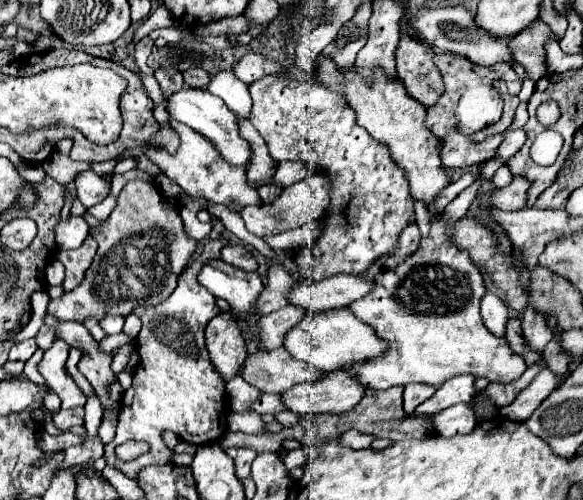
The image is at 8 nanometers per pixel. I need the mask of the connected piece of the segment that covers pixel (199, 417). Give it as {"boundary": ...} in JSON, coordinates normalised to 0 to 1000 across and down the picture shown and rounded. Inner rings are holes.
{"boundary":[[[377,472],[350,488],[340,516],[309,548],[305,572],[292,596],[268,612],[237,612],[226,620],[226,628],[244,640],[244,656],[233,672],[240,728],[230,736],[226,772],[213,784],[199,872],[178,892],[182,924],[226,960],[247,932],[292,924],[292,900],[278,880],[281,860],[295,860],[305,876],[336,892],[367,884],[388,864],[388,832],[395,824],[388,768],[364,744],[357,704],[350,704],[350,656],[379,620],[370,612],[370,596],[340,564],[340,544],[360,520],[374,520],[377,500],[391,484],[391,476]],[[216,880],[254,884],[257,904],[213,924],[196,900]]]}

